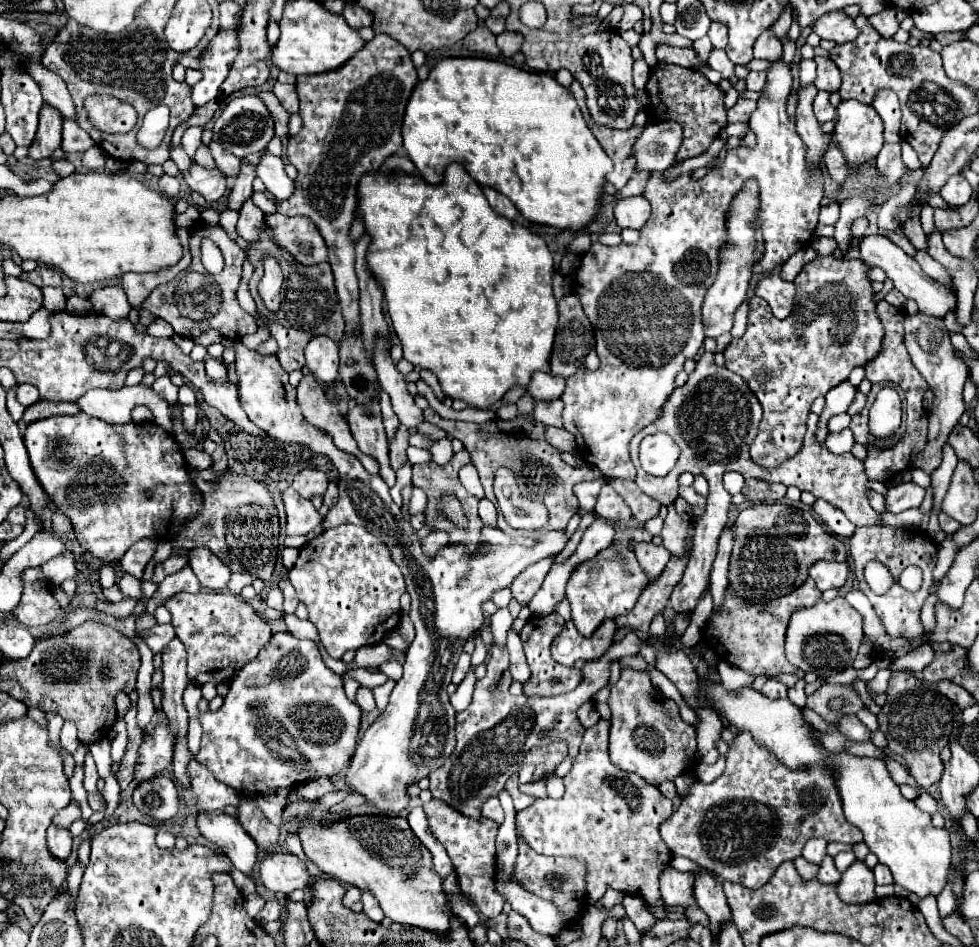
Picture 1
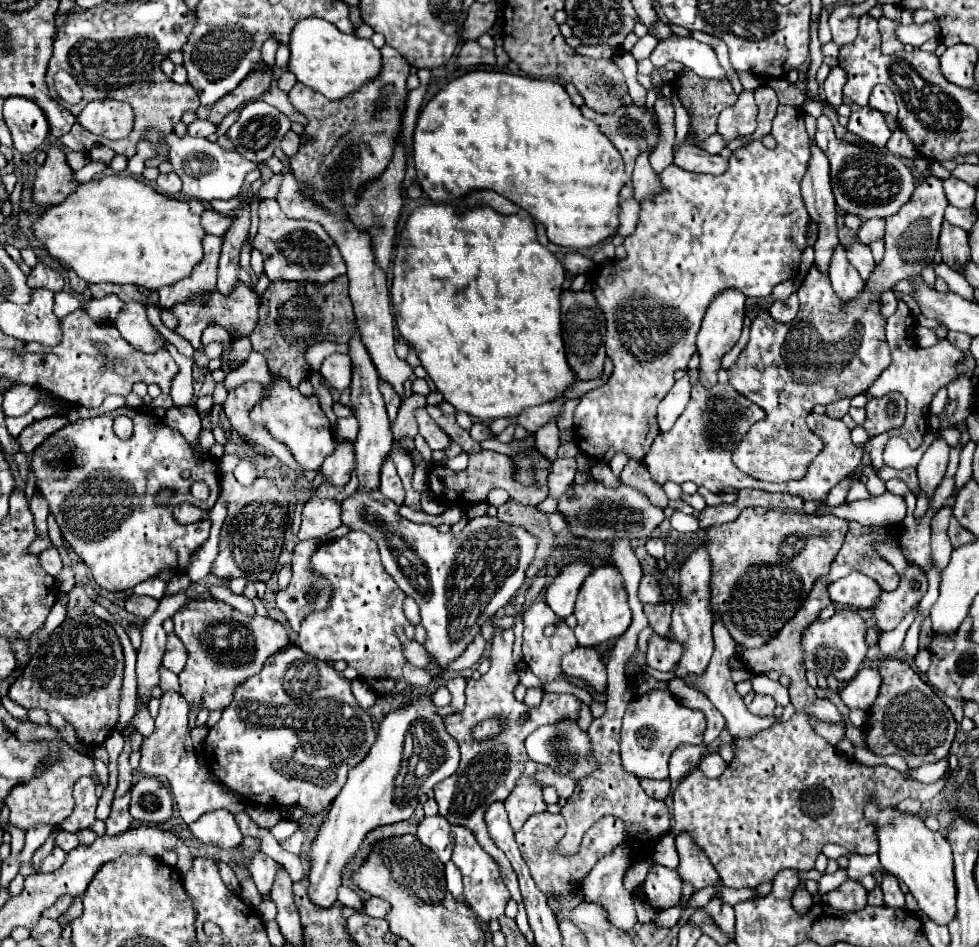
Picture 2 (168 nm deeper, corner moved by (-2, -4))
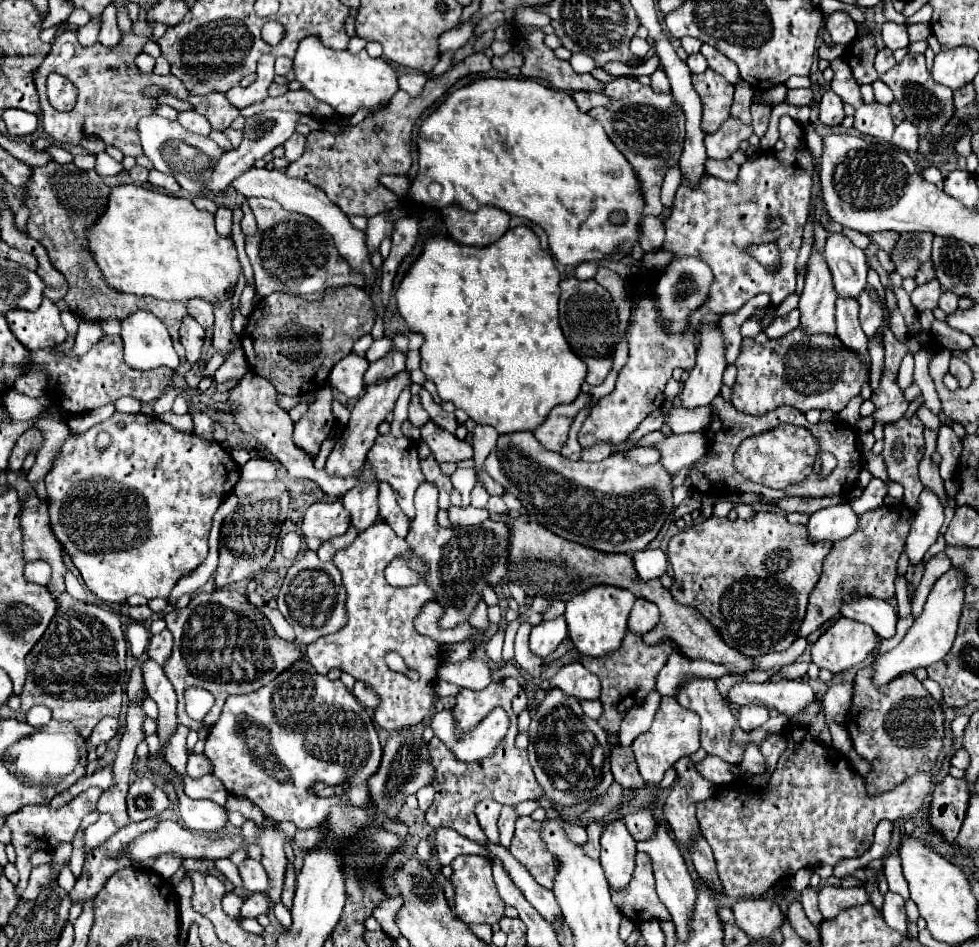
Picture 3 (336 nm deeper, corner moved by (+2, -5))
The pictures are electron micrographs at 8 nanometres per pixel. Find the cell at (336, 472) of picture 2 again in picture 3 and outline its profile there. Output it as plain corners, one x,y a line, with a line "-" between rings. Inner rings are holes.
402,372
402,374
396,374
394,378
390,380
384,380
380,384
374,384
374,386
368,386
366,394
356,402
354,410
352,410
352,416
350,416
350,422
346,424
346,430
342,432
342,436
338,438
334,450
330,452
328,460
326,460
326,472
332,474
332,476
340,476
340,478
350,478
352,474
360,472
364,460
366,460
366,454
368,450
372,448
372,442
376,440
378,436
378,424
384,422
386,414
394,408
396,400
398,400
398,394
410,384
410,376
408,372

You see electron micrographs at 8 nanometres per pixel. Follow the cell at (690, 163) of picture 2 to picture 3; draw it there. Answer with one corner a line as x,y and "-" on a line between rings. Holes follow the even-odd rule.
708,158
704,168
706,168
706,174
722,178
722,180
734,180
738,176
738,164
734,164
730,158
728,160
712,160
712,158

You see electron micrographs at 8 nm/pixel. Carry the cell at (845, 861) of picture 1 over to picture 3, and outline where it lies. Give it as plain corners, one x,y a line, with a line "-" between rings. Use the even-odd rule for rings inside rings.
808,886
808,888
802,890
802,908
804,908
808,920
810,920
814,926
818,926
818,924
822,922
822,914
820,914
820,910
818,910
818,890
816,890
816,888

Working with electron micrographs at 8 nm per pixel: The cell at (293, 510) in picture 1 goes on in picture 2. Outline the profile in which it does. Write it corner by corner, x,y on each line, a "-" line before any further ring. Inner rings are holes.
314,495
302,509
298,539
322,539
342,525
340,503
330,497

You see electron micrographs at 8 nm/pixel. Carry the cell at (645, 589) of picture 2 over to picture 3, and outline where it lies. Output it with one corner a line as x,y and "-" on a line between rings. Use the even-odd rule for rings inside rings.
636,598
630,616
628,616
628,628
636,634
646,634
648,630
652,630
658,622
658,610
656,606
652,606
650,602
642,602
644,598

